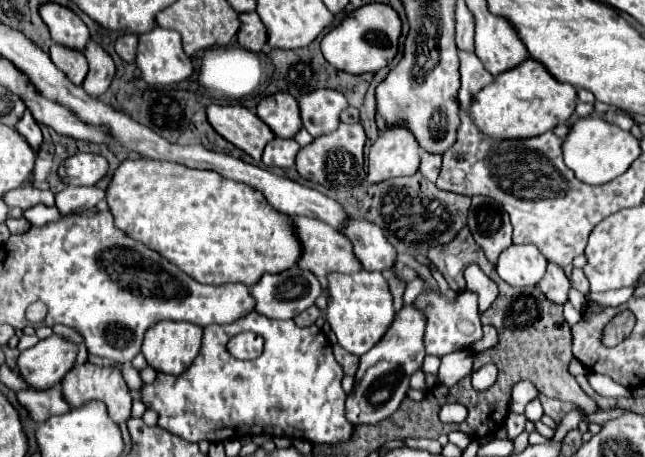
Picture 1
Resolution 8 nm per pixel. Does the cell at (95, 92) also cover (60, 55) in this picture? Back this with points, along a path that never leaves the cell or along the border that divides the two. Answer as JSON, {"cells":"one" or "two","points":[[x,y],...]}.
{"cells":"two","points":[[81,86],[81,84],[83,84],[88,74],[88,62],[87,58],[85,58],[85,55],[83,53]]}

